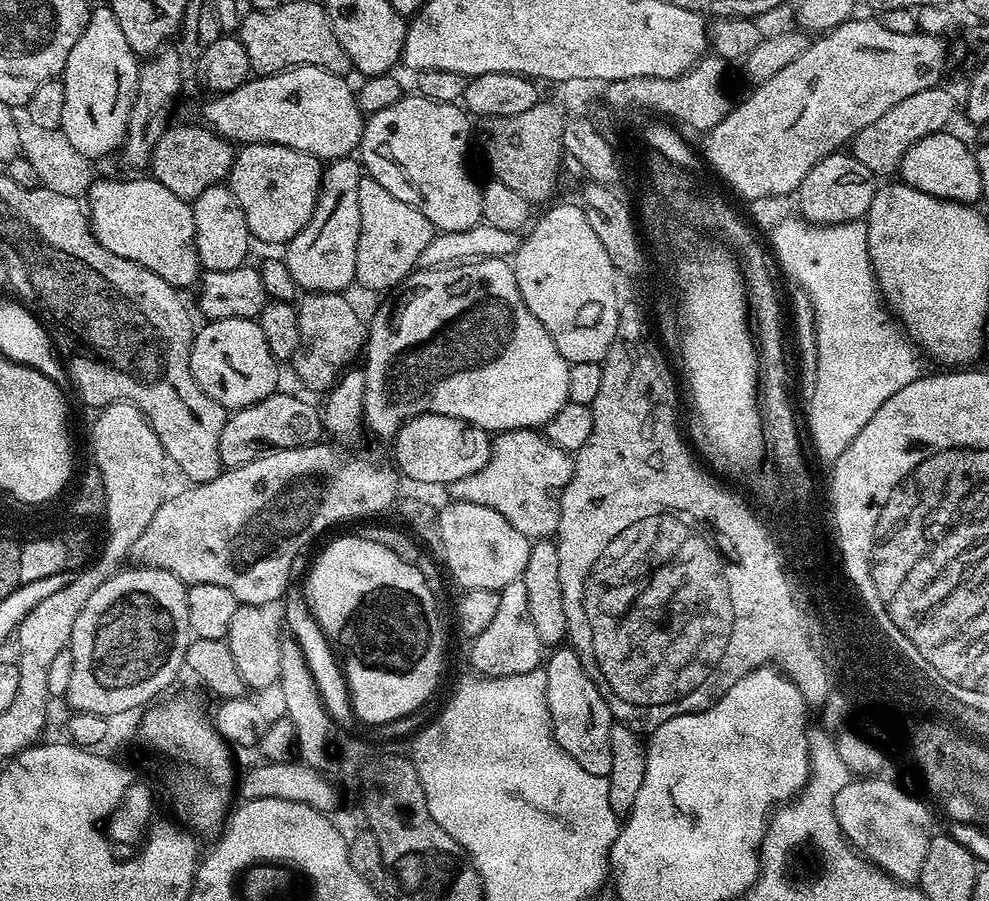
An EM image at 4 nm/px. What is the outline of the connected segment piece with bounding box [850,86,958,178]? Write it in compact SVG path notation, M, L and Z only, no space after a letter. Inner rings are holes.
M944 86L927 88L918 94L910 94L910 98L902 98L898 106L886 110L878 122L866 126L857 136L850 141L850 154L866 166L877 178L888 178L888 176L899 169L902 158L914 142L926 138L935 132L943 132L949 127L952 120L952 111L958 108L958 104L952 101L950 93Z

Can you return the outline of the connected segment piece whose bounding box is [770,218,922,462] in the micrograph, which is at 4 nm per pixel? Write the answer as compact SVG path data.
M803 218L795 219L784 220L773 230L772 236L770 234L770 248L779 263L779 267L785 273L788 271L797 280L798 288L809 296L809 300L813 304L813 312L816 315L817 378L815 379L813 397L806 401L806 407L808 407L808 432L812 435L812 444L816 447L817 454L822 459L828 460L827 462L835 462L842 454L842 450L846 450L846 446L850 446L850 442L854 442L854 438L858 438L862 426L866 426L866 422L870 422L870 418L874 418L874 414L878 414L878 406L882 406L882 402L886 402L886 398L898 394L898 390L902 390L902 386L910 386L910 382L914 382L920 377L922 374L922 368L920 368L922 353L916 347L911 336L890 315L889 309L881 297L880 285L876 282L876 275L872 269L870 254L868 253L867 223L863 219L858 219L847 220L844 224L809 224Z

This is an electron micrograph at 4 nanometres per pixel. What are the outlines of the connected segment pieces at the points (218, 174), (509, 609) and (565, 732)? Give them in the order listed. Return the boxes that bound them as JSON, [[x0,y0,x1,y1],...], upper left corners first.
[[150,123,236,202],[471,579,542,677],[543,646,614,777]]

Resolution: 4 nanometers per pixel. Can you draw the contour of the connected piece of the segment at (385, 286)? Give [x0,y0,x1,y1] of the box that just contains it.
[354,178,434,292]

